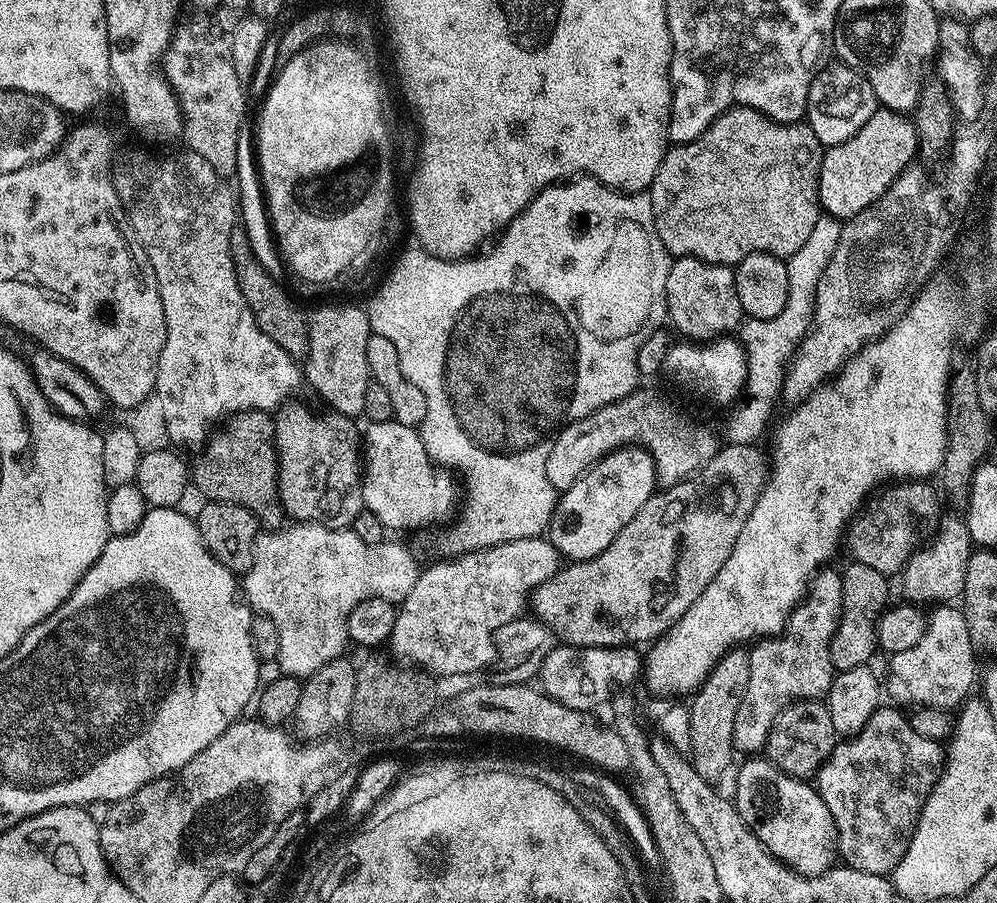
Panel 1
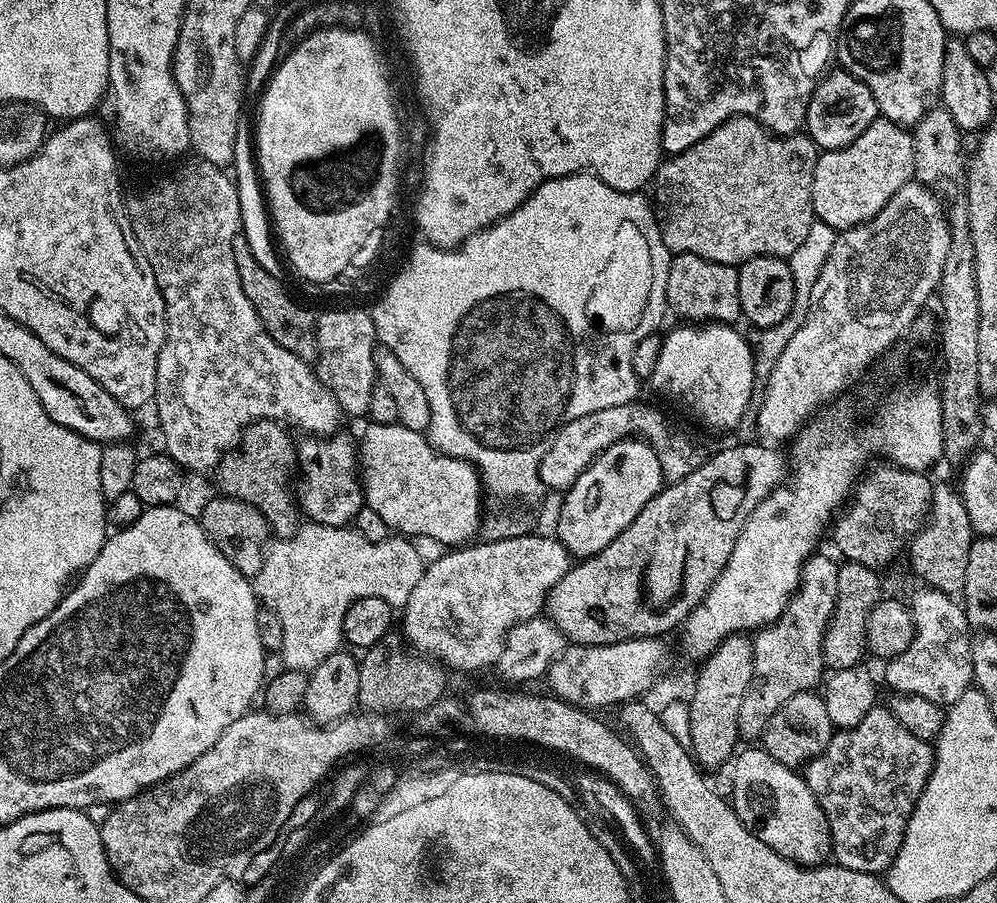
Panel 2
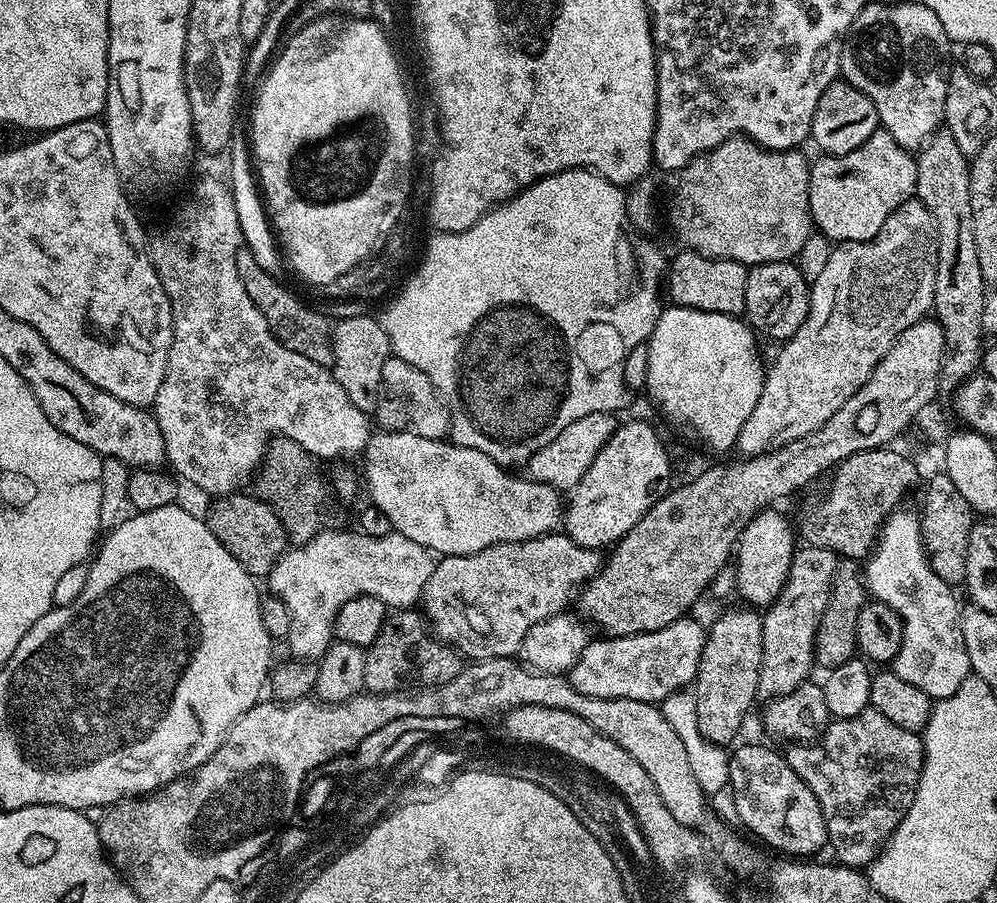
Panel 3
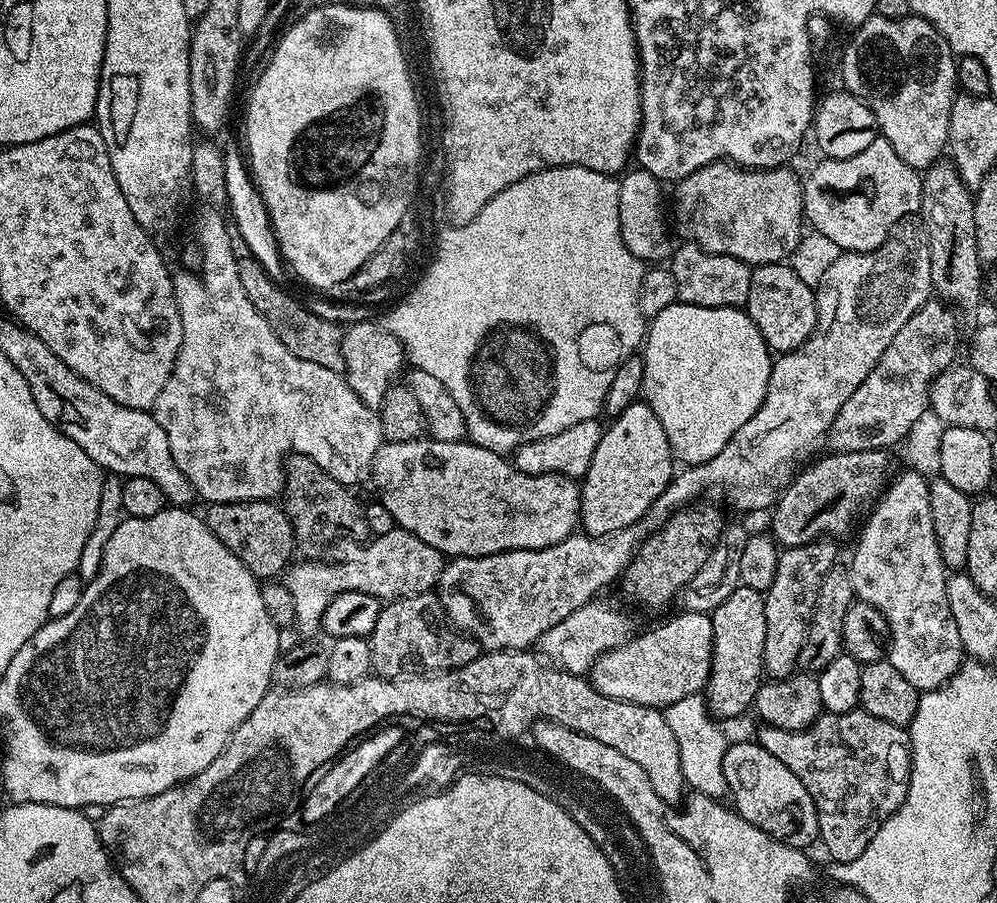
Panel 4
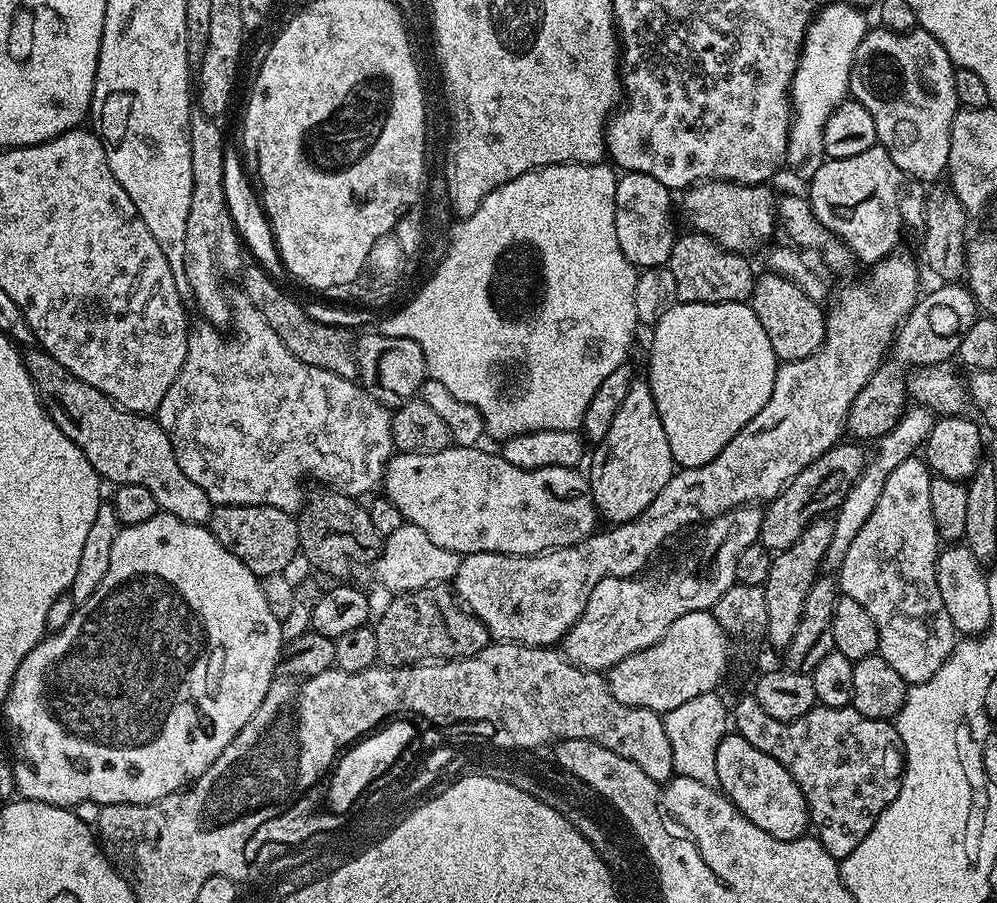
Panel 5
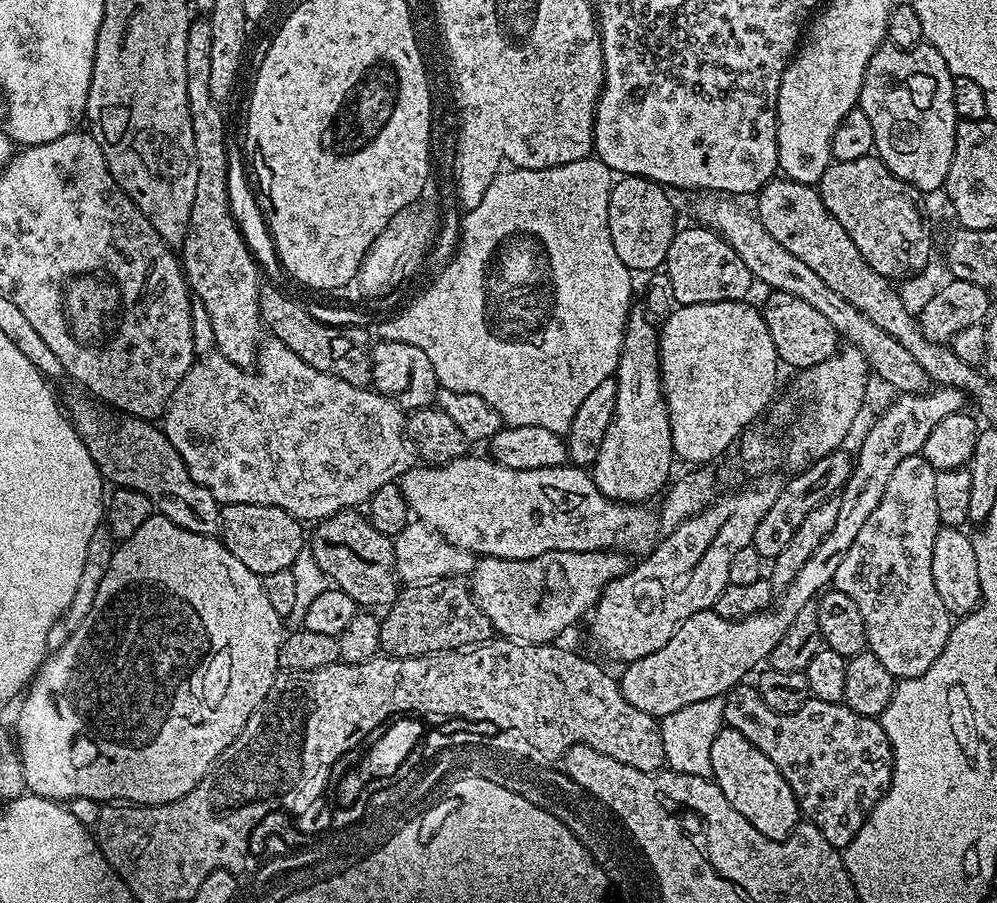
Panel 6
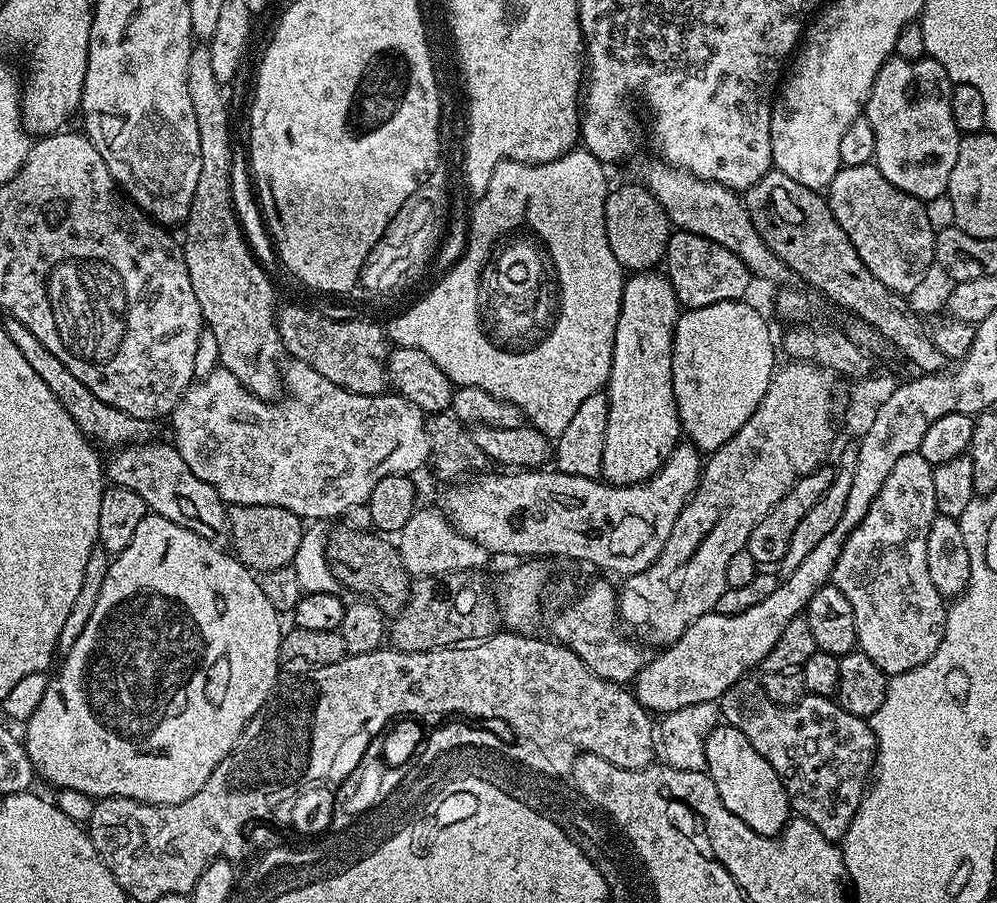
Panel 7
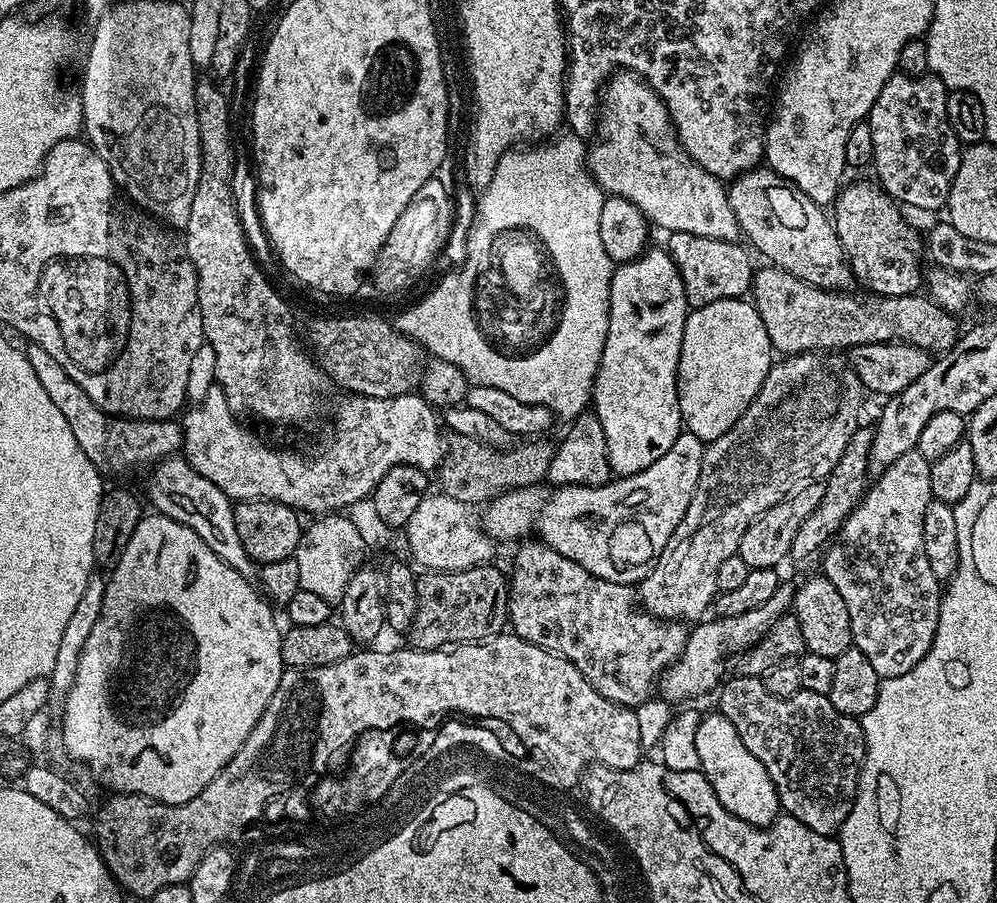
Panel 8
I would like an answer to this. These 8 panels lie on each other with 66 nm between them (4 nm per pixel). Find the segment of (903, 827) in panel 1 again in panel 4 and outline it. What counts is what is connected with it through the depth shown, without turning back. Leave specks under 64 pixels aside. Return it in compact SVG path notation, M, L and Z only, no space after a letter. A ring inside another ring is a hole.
M857 710L846 714L824 712L806 730L782 730L778 726L761 727L758 743L778 758L786 770L790 770L806 786L806 794L814 798L818 814L819 843L824 843L829 861L837 864L854 862L874 838L874 834L886 818L890 818L902 806L908 793L912 773L912 746L904 728L894 726L874 714Z

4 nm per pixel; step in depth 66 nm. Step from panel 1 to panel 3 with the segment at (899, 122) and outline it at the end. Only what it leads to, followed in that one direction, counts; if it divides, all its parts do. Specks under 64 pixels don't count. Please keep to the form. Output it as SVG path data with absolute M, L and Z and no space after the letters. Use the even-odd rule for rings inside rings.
M878 130L874 134L870 134L870 138L866 138L866 142L862 142L862 146L858 146L858 150L850 150L850 154L842 154L841 156L830 156L827 154L819 157L821 160L811 165L810 168L810 214L812 215L813 225L823 235L827 236L832 242L862 242L863 240L872 240L878 234L878 230L882 230L882 222L886 222L886 218L890 218L890 214L894 214L894 210L898 210L898 206L902 206L907 200L913 199L916 190L916 156L909 149L904 148L901 144L894 140L894 134Z

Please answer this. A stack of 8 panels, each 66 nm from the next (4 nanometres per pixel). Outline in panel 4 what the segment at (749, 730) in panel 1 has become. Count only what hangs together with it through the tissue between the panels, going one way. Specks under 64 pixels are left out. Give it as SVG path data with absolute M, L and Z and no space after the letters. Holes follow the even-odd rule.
M821 538L802 546L785 548L780 552L778 566L774 570L774 582L764 592L766 610L766 650L764 670L771 679L781 680L797 671L802 642L806 638L808 623L818 602L818 590L822 590L822 578L838 563L837 541Z

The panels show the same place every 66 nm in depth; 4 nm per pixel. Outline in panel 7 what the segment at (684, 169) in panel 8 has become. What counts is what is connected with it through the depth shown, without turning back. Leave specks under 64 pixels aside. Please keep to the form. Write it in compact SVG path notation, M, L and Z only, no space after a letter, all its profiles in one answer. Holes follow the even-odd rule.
M656 162L649 170L646 187L663 206L671 223L679 231L693 232L718 242L718 246L726 246L726 250L742 258L742 262L757 281L769 280L772 284L784 284L788 279L793 279L794 273L786 266L786 262L782 262L782 258L778 258L778 254L774 254L774 250L770 250L770 246L762 242L758 230L754 230L754 222L743 199L731 188L718 182L703 180L663 162Z

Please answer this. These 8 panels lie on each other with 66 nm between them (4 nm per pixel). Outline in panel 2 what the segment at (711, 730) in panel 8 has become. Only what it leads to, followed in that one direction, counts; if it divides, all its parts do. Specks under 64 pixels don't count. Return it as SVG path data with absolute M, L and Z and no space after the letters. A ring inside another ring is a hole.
M748 746L731 761L733 810L770 850L805 866L820 866L832 856L832 835L822 806L797 769L778 762L760 746Z

